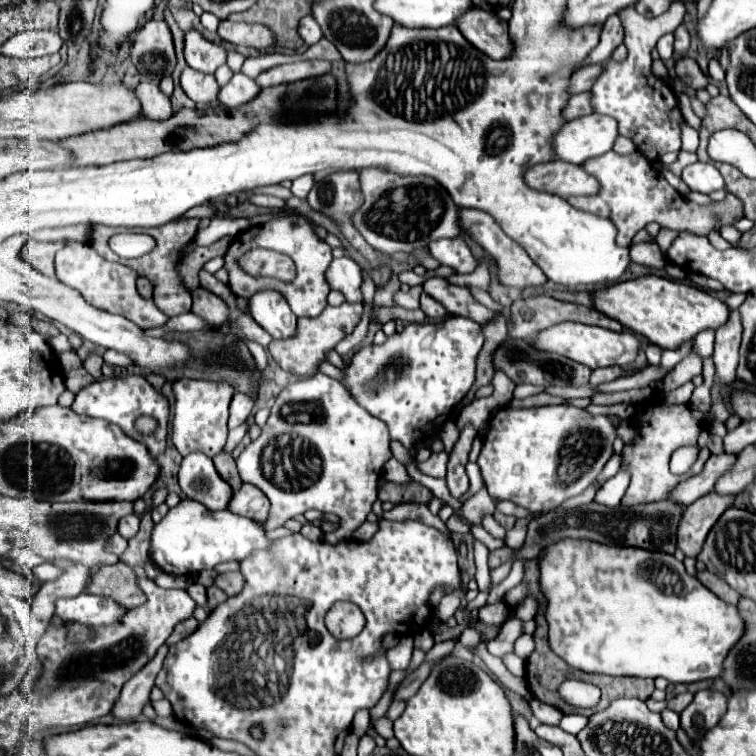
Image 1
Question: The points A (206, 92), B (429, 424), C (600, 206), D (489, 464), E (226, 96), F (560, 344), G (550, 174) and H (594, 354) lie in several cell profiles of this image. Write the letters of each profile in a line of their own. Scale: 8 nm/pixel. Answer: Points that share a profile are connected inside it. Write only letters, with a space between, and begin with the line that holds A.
A
B
C
D
E
F H
G

